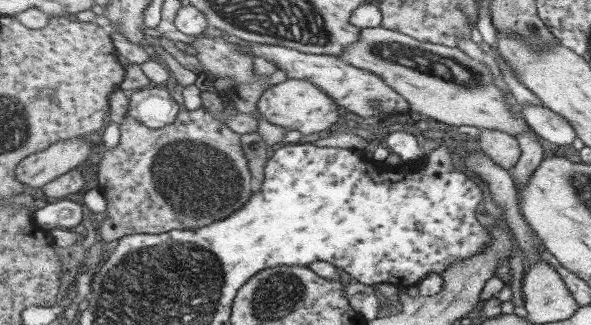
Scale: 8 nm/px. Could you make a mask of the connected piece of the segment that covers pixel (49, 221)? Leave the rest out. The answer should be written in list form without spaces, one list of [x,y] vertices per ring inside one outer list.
[[[64,197],[51,200],[44,208],[34,212],[34,222],[44,230],[68,229],[83,223],[83,207],[81,204]]]

